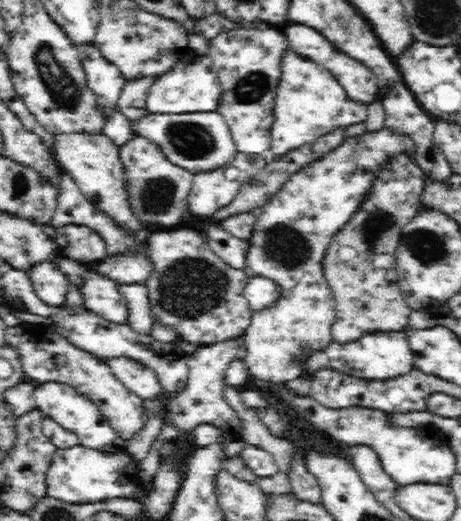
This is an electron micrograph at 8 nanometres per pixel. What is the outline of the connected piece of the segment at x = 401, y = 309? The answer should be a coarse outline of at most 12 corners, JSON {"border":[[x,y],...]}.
{"border":[[387,165],[322,259],[336,341],[402,331],[394,257],[424,172]]}

